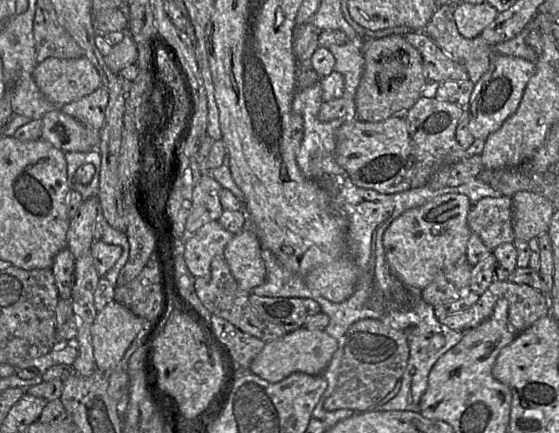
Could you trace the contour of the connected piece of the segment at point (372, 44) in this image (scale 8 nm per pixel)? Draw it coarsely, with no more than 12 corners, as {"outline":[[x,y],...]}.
{"outline":[[404,35],[365,39],[357,116],[404,114],[429,90]]}

